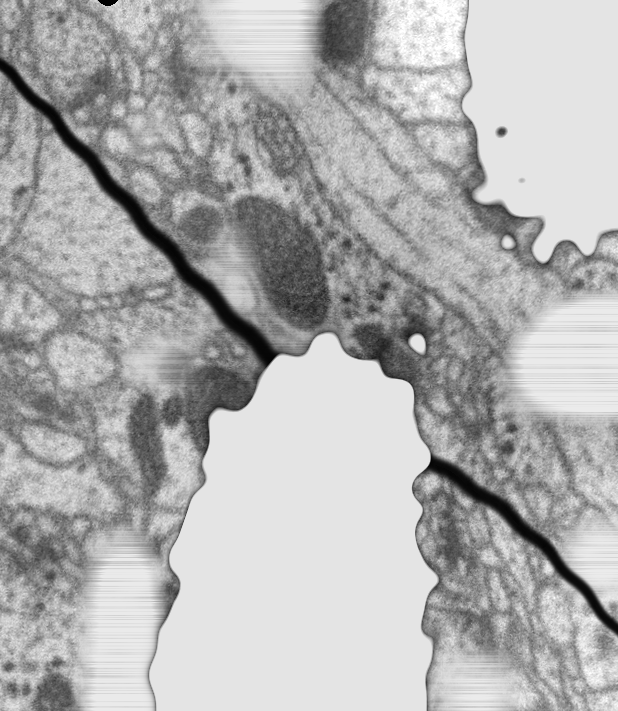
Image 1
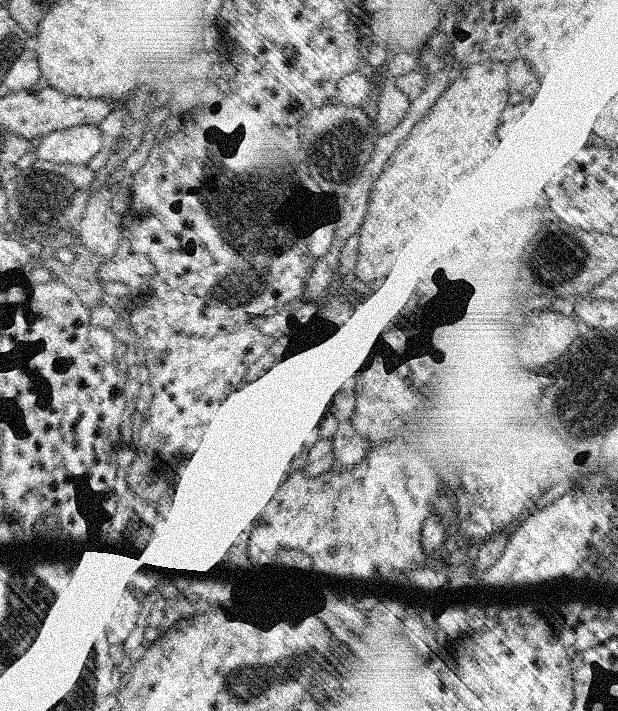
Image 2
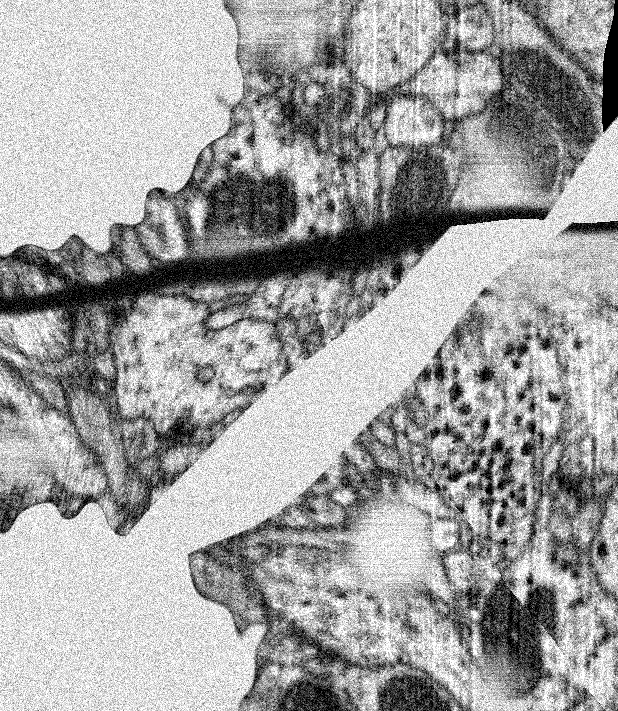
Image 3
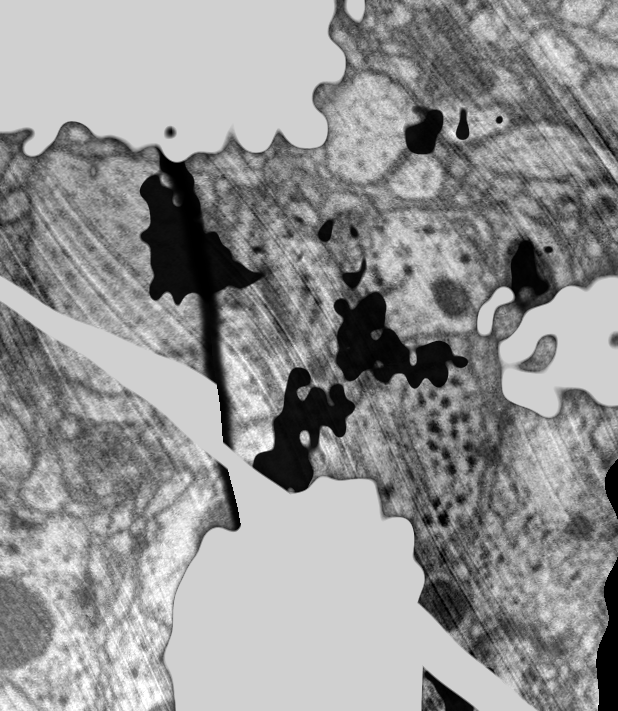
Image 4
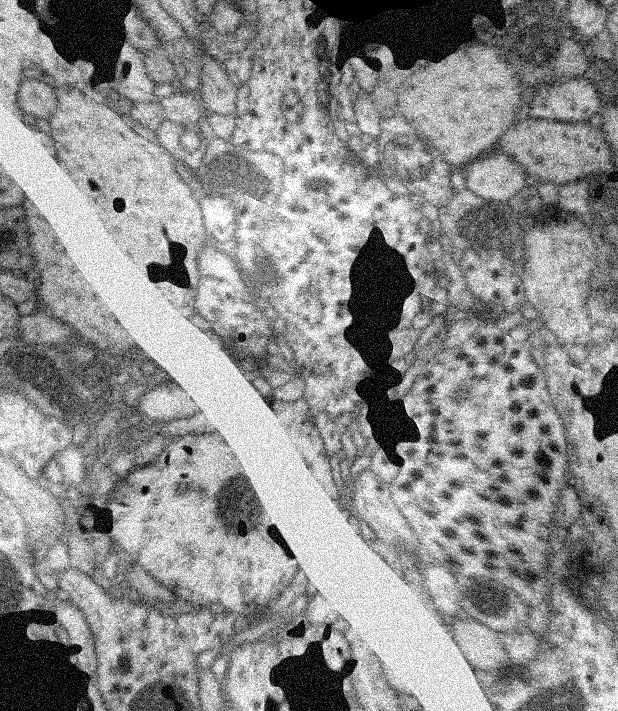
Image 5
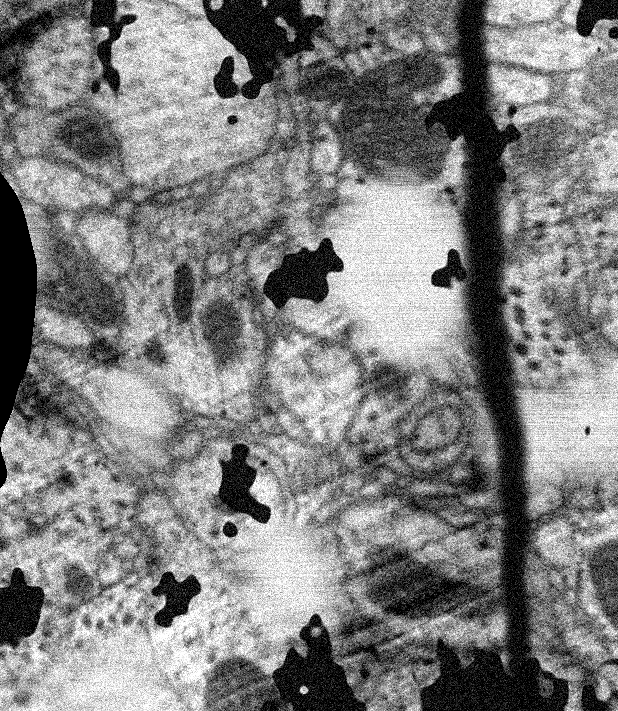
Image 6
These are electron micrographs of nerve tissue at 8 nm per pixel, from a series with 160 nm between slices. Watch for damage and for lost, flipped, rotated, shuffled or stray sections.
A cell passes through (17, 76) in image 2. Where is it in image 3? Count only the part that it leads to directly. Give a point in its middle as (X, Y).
(470, 29)

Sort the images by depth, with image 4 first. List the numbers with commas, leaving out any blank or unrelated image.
4, 5, 3, 2, 6, 1

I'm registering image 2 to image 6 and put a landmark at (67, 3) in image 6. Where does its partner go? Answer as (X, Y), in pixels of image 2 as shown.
(523, 83)

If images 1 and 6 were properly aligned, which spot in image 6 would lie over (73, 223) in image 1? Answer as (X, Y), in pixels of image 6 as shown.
(140, 88)

